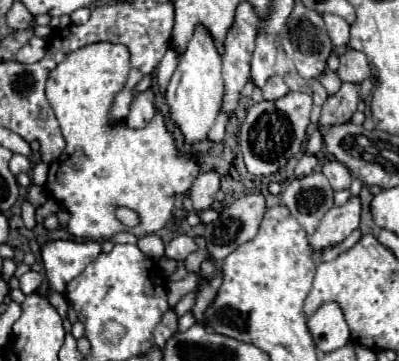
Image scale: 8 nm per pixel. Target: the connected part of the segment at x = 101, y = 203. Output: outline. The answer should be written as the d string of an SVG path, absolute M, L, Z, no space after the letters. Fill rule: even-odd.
M93 43L67 55L65 61L59 63L47 79L47 101L55 111L67 147L63 155L51 165L51 177L47 179L45 187L71 213L69 233L77 239L111 239L111 235L121 231L129 231L137 237L157 233L173 217L175 195L187 191L193 185L199 171L197 163L191 161L189 155L183 155L175 149L173 135L165 129L163 117L159 113L145 129L137 131L129 129L123 121L119 123L107 121L107 111L113 103L113 97L123 89L127 73L129 73L129 51L125 45ZM117 207L133 209L141 217L141 223L133 229L125 227L115 217Z

